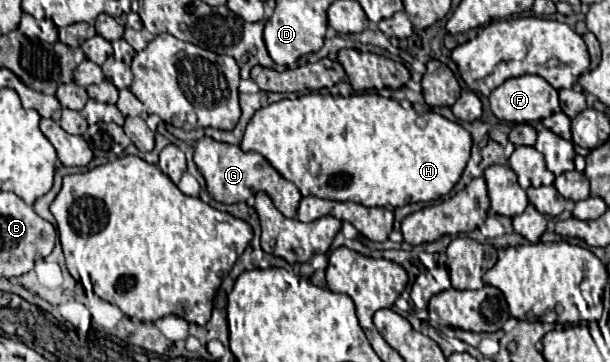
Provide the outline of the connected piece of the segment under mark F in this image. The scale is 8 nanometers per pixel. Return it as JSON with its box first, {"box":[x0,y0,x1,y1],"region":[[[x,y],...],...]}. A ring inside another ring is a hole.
{"box":[488,74,560,122],"region":[[[532,74],[508,78],[488,96],[488,100],[490,100],[490,112],[502,122],[534,122],[534,120],[544,120],[554,112],[560,112],[558,92],[544,78]]]}

